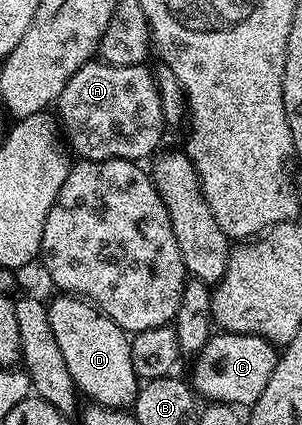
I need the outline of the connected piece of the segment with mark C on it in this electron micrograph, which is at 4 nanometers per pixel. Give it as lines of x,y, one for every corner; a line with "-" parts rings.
214,332
196,354
191,385
206,402
224,403
234,407
251,407
263,395
267,379
277,366
278,350
267,339
242,333

